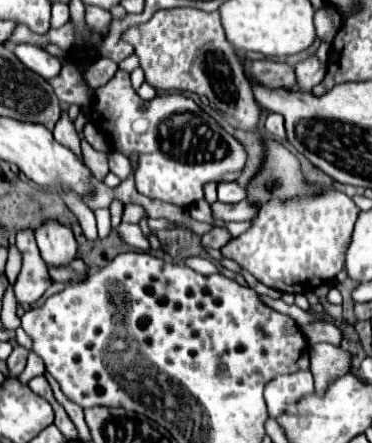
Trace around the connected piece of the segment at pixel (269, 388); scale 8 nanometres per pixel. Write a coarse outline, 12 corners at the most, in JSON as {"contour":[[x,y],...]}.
{"contour":[[310,371],[282,375],[266,385],[268,415],[314,391]]}

